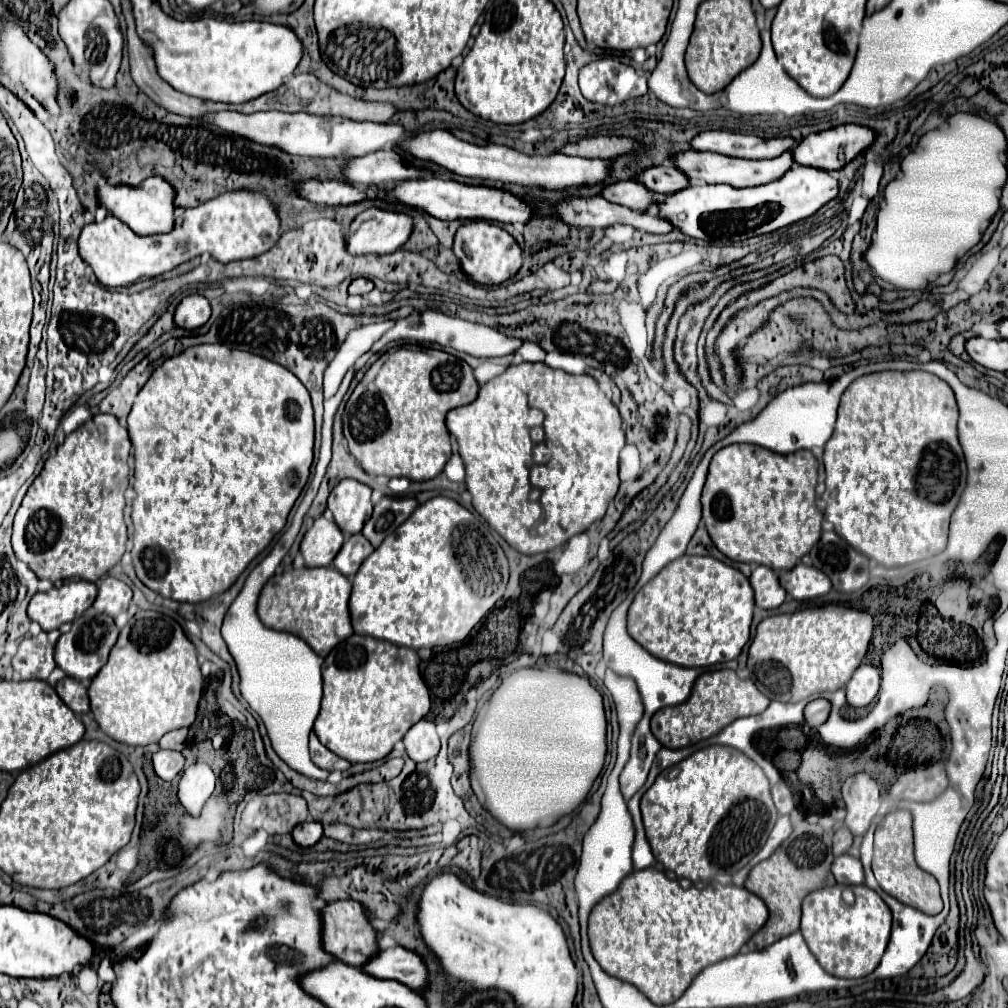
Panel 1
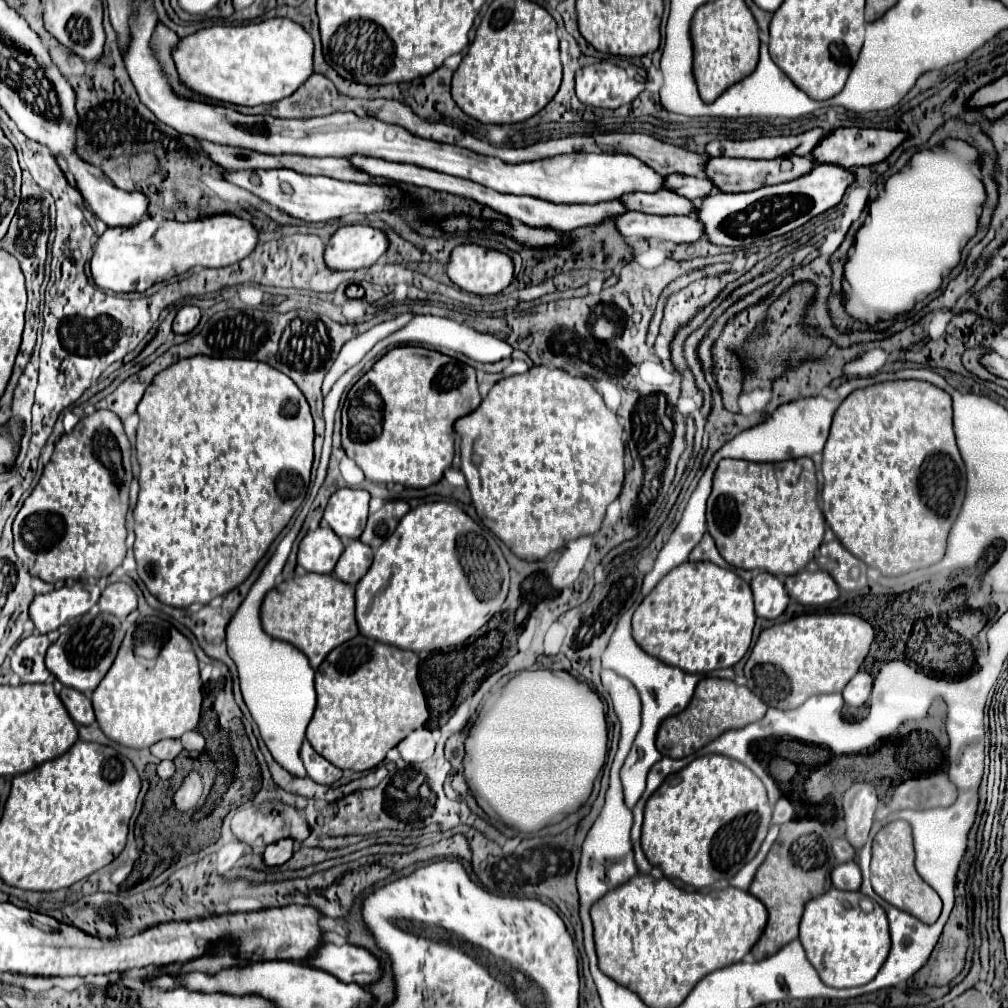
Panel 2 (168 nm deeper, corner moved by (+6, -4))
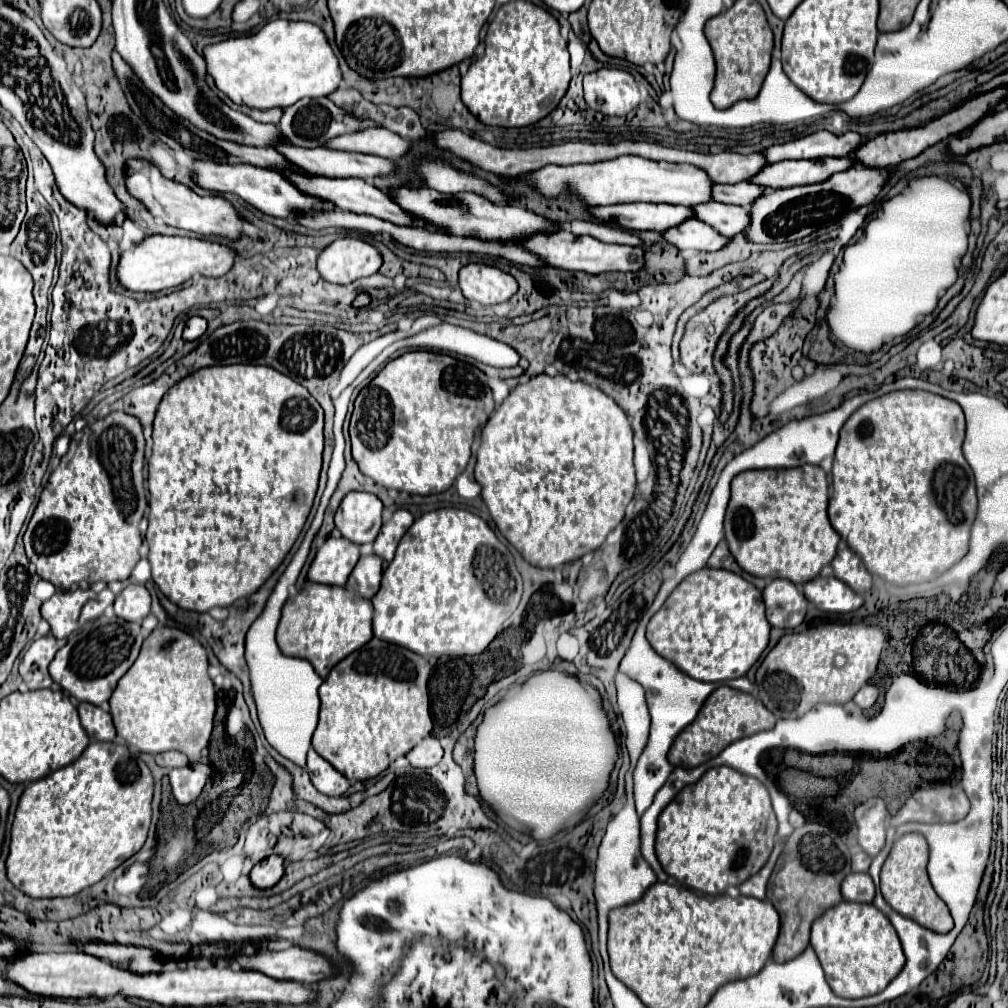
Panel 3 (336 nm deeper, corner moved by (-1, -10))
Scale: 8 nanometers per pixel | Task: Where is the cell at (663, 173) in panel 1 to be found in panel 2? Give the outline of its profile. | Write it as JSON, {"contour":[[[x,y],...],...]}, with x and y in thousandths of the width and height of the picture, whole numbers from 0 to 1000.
{"contour":[[[662,174],[662,178],[658,180],[658,186],[684,197],[684,199],[693,199],[697,197],[697,193],[703,193],[707,189],[707,184],[703,182],[703,178],[699,176],[682,176],[682,174]]]}

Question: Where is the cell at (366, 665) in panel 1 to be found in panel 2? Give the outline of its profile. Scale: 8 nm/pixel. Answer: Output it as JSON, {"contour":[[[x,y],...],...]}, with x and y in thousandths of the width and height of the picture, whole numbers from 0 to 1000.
{"contour":[[[354,630],[332,642],[313,666],[314,701],[305,721],[305,735],[309,741],[313,741],[313,745],[316,745],[316,749],[322,753],[328,753],[328,757],[332,757],[336,763],[366,765],[376,759],[386,743],[390,743],[410,723],[420,721],[426,711],[424,697],[414,674],[414,660],[416,652],[410,646],[400,646],[360,630]]]}

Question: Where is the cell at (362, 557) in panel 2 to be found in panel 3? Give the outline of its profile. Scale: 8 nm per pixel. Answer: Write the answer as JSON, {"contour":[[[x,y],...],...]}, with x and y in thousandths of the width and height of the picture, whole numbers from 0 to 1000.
{"contour":[[[359,551],[355,561],[351,563],[351,568],[347,570],[347,576],[345,576],[345,582],[351,584],[357,592],[361,594],[369,594],[375,584],[377,584],[377,576],[379,576],[379,553],[373,553],[373,551]]]}

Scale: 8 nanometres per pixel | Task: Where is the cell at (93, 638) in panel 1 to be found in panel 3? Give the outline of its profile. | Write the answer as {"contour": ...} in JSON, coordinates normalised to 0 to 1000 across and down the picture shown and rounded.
{"contour":[[[101,610],[67,632],[67,638],[56,648],[54,656],[50,658],[50,670],[77,695],[101,699],[113,688],[119,672],[135,656],[141,636],[143,632],[137,618],[123,616],[115,610]]]}

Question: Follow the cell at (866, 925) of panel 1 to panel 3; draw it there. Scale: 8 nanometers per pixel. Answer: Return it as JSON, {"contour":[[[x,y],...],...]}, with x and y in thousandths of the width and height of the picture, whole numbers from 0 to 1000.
{"contour":[[[835,894],[823,900],[808,914],[804,938],[815,955],[821,977],[837,991],[853,991],[877,983],[899,953],[893,932],[881,910],[861,896]]]}

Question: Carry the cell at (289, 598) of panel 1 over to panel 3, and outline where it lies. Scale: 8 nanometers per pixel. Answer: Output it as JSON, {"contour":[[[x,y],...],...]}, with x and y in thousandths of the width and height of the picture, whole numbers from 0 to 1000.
{"contour":[[[308,578],[280,604],[276,620],[276,642],[282,650],[304,654],[313,668],[323,674],[327,664],[369,634],[369,596],[355,592],[345,582]]]}

